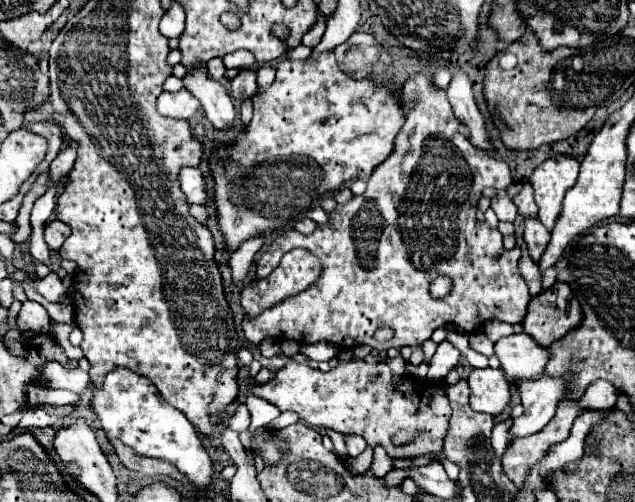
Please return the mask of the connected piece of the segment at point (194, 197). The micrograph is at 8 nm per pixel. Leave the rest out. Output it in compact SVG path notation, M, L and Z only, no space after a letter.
M182 168L182 172L178 174L178 180L190 204L200 204L200 206L208 204L206 176L200 168Z

